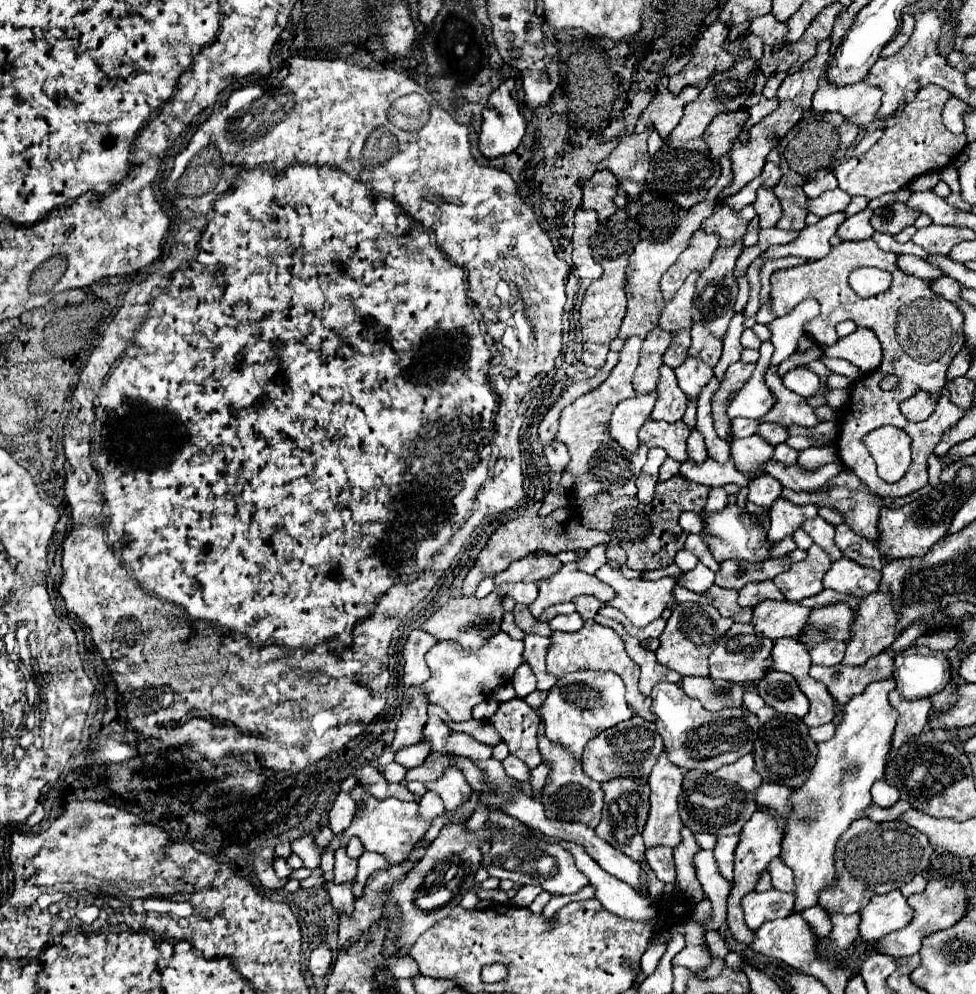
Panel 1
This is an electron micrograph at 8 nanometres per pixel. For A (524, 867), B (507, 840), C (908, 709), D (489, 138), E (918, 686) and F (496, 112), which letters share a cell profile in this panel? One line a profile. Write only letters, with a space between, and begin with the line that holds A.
A B
C
D F
E

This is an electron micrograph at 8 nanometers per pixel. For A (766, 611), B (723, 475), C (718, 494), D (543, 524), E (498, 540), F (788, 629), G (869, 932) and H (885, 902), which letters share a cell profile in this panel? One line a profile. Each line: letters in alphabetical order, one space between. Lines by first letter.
A F
B
C
D E
G H

